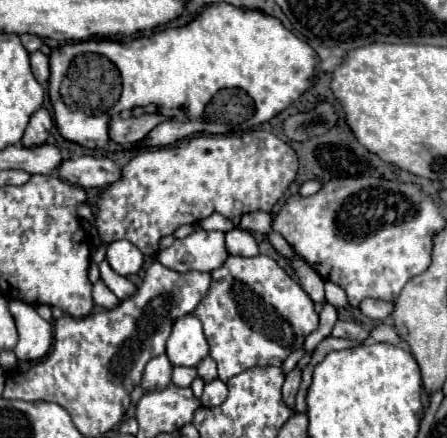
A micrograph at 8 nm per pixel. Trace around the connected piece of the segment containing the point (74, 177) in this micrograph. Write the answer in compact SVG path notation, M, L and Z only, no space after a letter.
M79 156L69 158L59 166L61 178L81 188L105 188L113 180L121 180L121 162L109 158Z

